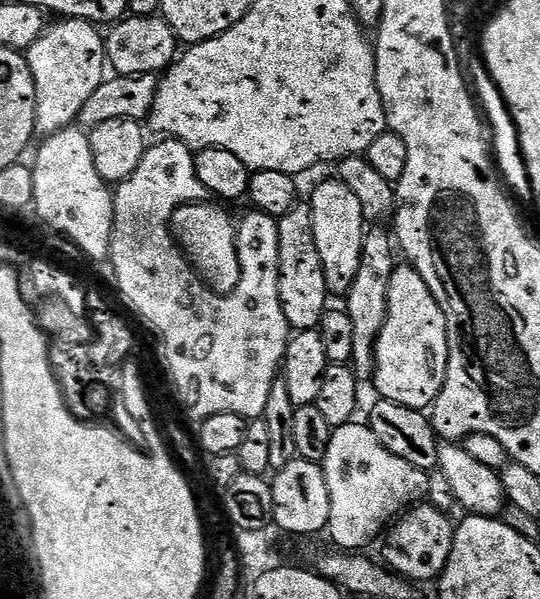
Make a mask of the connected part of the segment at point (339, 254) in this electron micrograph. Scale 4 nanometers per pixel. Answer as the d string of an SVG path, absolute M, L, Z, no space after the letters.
M341 179L326 180L314 193L308 197L310 213L312 214L312 230L316 230L316 250L320 250L320 262L324 262L324 282L331 294L344 294L356 282L356 270L360 270L362 257L362 237L368 231L368 221L364 218L364 210L360 198L348 190Z

